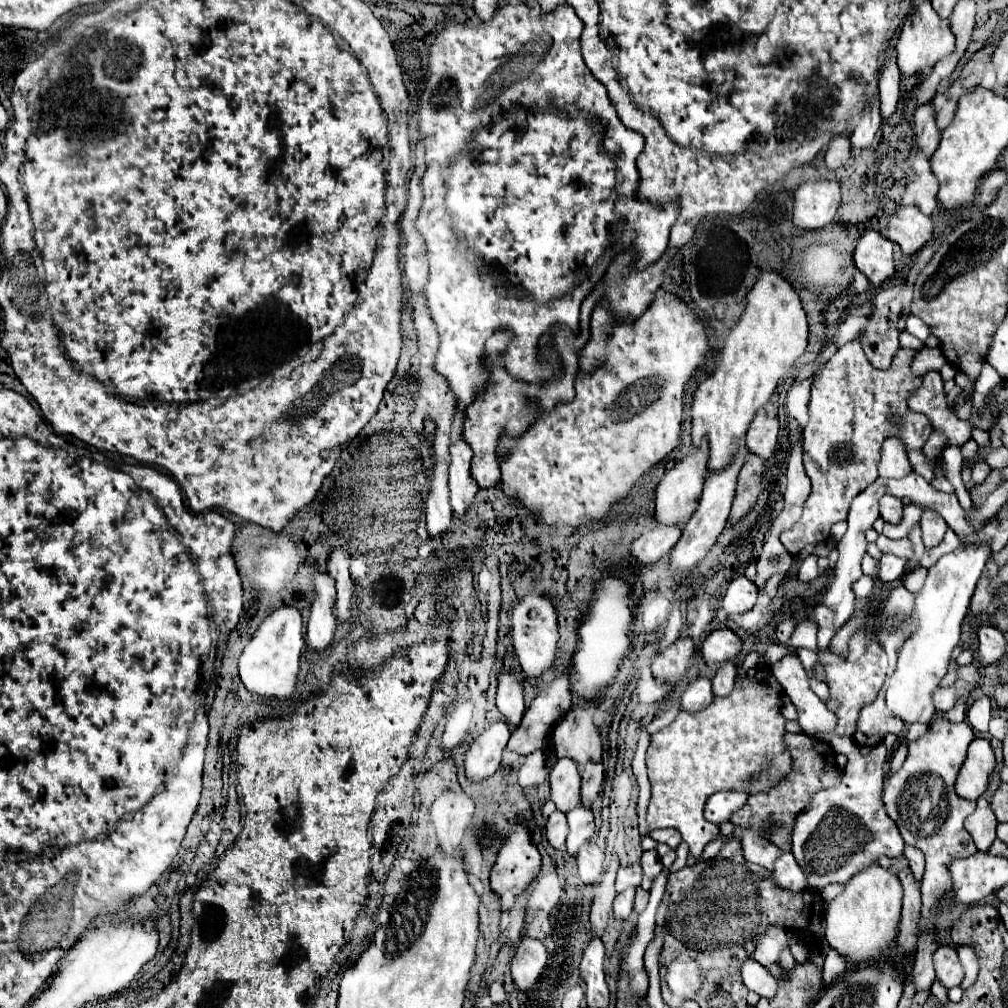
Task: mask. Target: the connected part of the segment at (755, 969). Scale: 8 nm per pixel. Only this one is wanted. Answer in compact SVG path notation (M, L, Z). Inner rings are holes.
M749 959L743 965L743 983L747 985L747 989L755 991L765 999L777 995L777 977L773 977L773 973L767 967L759 965L753 959Z

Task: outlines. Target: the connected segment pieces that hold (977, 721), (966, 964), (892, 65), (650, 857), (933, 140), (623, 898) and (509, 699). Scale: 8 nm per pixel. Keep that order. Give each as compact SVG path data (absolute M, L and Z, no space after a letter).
M981 695L977 701L967 711L967 723L977 731L977 733L987 733L987 725L991 719L991 701L989 697Z
M961 945L961 947L957 949L957 953L959 953L959 961L961 961L963 969L965 969L965 979L963 979L963 983L961 983L961 989L967 989L967 987L971 987L971 985L975 983L975 979L977 979L979 961L977 961L977 955L975 955L975 951L971 949L971 945Z
M893 55L891 59L887 59L881 79L879 79L879 109L881 109L883 123L887 123L891 119L891 115L897 111L899 81L901 81L901 75L899 75L895 55Z
M645 851L643 857L641 857L641 867L643 867L643 883L641 887L645 891L651 891L651 885L653 885L653 879L663 871L663 865L659 861L659 855L657 851Z
M931 103L917 107L913 119L913 131L917 145L925 151L927 157L931 157L939 145L939 129L935 123L935 111L931 111Z
M629 887L627 891L623 891L623 893L619 893L615 897L615 903L613 903L613 915L615 915L615 919L625 921L631 915L631 911L633 911L633 899L635 899L635 889L633 887Z
M501 669L497 673L497 709L507 717L507 723L511 727L519 725L525 711L523 687L507 669Z

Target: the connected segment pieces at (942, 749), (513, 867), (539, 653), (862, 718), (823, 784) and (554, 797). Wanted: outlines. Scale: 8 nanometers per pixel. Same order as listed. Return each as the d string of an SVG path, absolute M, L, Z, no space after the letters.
M933 721L929 733L921 739L909 743L909 755L903 767L889 777L883 791L883 801L887 807L887 815L897 823L899 833L907 845L913 845L925 855L925 877L921 881L923 893L923 911L921 911L921 927L919 927L919 947L917 961L913 969L913 983L917 991L931 989L935 979L933 971L933 953L939 947L937 937L937 915L943 897L951 891L953 881L949 875L949 865L953 859L965 859L975 853L975 843L963 821L975 811L975 801L959 799L955 793L955 779L965 761L967 747L975 739L973 729L963 723L949 721Z
M517 823L491 869L491 889L499 899L505 893L513 893L517 897L531 885L539 869L541 855L531 841L531 833L525 825Z
M531 593L521 599L521 603L511 611L511 635L513 647L517 647L517 659L527 677L539 677L543 671L551 669L557 649L557 613L551 601L543 595Z
M875 699L871 705L859 711L857 729L855 729L853 739L857 745L873 747L873 745L879 745L887 733L895 733L895 735L903 733L903 727L905 725L901 723L901 719L895 719L889 715L885 701Z
M785 733L785 745L793 757L793 771L775 789L767 793L751 795L747 803L733 813L731 823L759 831L763 837L767 837L767 841L777 845L781 851L791 851L791 833L797 815L807 807L807 803L817 791L839 785L843 771L835 763L833 747L817 737L809 737L801 733Z
M559 759L549 773L549 801L555 803L557 811L565 813L579 805L579 783L581 777L577 771L577 763L571 759Z

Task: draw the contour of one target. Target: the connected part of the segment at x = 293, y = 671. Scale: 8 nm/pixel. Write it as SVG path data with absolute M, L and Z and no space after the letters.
M289 605L275 609L261 623L261 627L255 631L253 639L245 647L243 655L239 657L239 677L245 689L279 703L287 701L295 689L299 673L299 657L303 649L305 649L305 639L303 639L301 613Z

